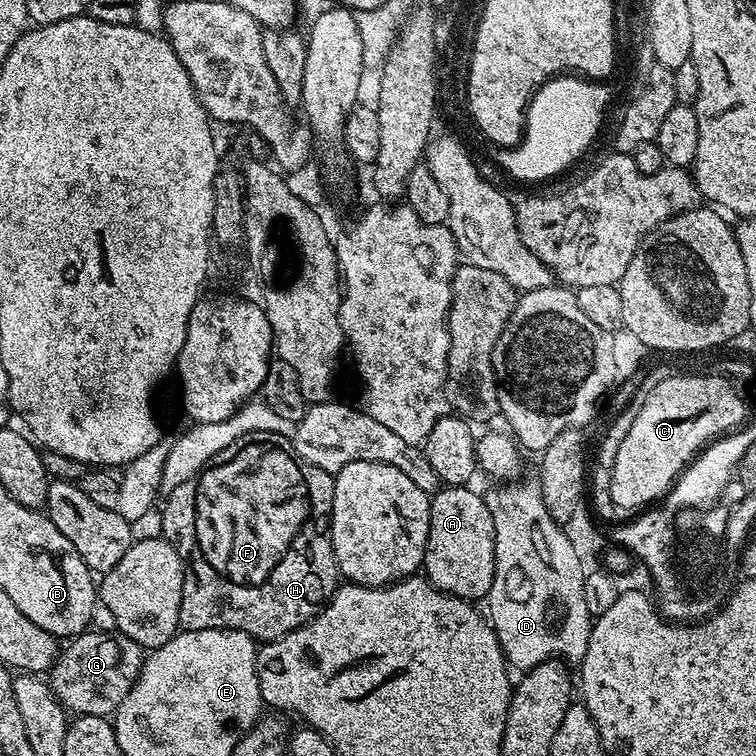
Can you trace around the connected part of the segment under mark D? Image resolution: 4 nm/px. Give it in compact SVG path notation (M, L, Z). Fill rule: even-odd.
M539 479L520 480L517 484L508 483L512 482L492 486L496 488L486 492L488 509L494 518L496 531L496 569L494 582L486 597L486 612L490 617L492 629L500 639L504 659L513 669L529 670L540 663L557 658L564 662L579 662L586 654L594 623L593 616L586 610L586 598L582 598L586 568L580 564L565 529L546 510Z

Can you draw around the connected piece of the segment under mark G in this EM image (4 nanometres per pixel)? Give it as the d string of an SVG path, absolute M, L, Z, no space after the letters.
M97 630L81 632L71 641L68 649L61 651L56 657L56 663L50 669L50 683L52 693L60 699L69 713L76 716L103 716L111 717L117 706L130 694L134 682L144 665L145 649L138 646L130 638L119 634L105 634Z

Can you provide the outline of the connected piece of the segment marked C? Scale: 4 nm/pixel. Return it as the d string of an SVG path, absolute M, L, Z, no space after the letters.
M675 374L653 388L652 392L643 397L638 418L634 418L626 438L622 438L622 446L618 446L618 454L610 470L612 481L608 484L609 498L620 508L640 510L645 506L655 505L659 496L667 497L673 485L681 479L682 473L705 445L739 429L745 423L744 400L740 396L743 395L733 388L731 381L709 374Z

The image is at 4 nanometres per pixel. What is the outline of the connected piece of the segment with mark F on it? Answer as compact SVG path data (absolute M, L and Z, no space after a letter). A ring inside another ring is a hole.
M269 432L242 434L242 439L248 442L248 450L234 460L234 471L224 468L220 470L224 478L218 474L216 478L214 474L204 478L204 484L208 482L204 498L210 498L206 498L206 502L202 498L200 512L226 512L230 516L230 526L212 534L210 544L216 544L216 550L208 554L210 562L230 572L236 580L242 580L242 590L262 588L268 582L272 584L272 576L282 564L274 562L274 558L286 546L292 532L312 532L312 490L304 474L312 464L296 453L293 443L290 446L280 444L283 437ZM228 484L232 484L232 488L236 486L236 492L220 492L220 486L226 490Z

